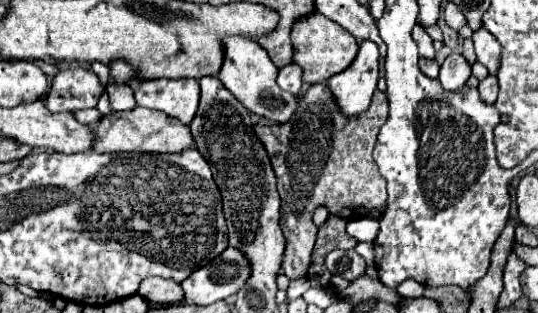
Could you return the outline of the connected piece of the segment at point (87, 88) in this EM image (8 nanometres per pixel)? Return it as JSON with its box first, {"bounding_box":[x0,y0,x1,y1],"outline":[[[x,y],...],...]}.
{"bounding_box":[44,68,104,112],"outline":[[[68,68],[52,78],[44,102],[50,112],[74,112],[78,108],[94,108],[102,92],[104,88],[92,70]]]}

